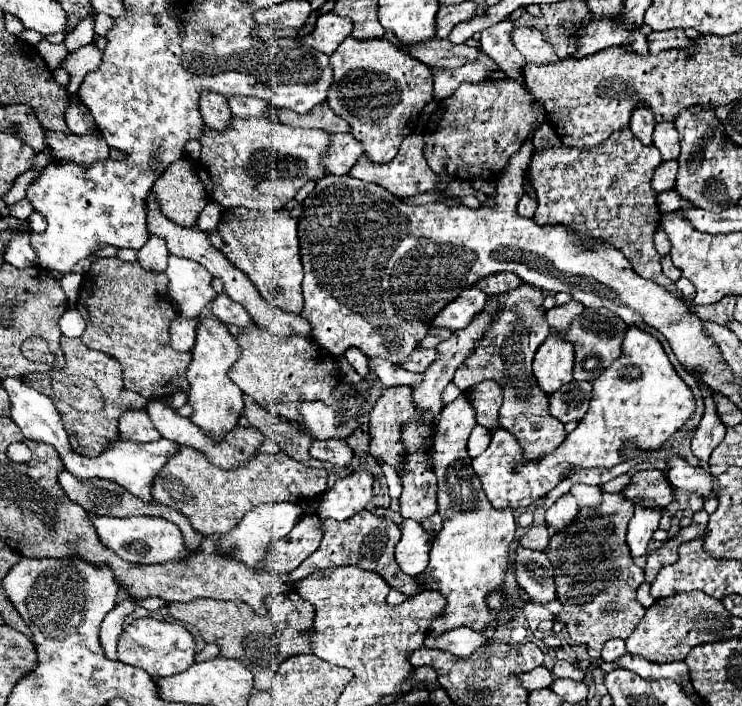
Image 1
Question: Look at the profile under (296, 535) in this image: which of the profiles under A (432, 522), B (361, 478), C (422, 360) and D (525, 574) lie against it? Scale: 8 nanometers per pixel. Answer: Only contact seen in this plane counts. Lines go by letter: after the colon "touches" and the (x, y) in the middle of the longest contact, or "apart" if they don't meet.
A: apart
B: touches (317, 514)
C: apart
D: apart

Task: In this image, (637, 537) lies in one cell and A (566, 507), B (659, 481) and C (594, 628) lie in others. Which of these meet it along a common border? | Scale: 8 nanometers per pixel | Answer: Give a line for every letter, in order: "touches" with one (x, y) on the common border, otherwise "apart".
A: apart
B: touches (649, 507)
C: touches (627, 531)

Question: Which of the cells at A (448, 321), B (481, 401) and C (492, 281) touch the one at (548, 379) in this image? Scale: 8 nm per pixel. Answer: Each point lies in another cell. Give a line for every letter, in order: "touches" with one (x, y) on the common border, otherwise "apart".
A: apart
B: apart
C: apart

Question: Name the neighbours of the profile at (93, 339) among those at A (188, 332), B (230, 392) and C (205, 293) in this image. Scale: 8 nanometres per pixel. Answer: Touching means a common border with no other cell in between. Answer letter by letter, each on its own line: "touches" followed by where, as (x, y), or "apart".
A: touches (169, 339)
B: touches (186, 370)
C: touches (168, 294)

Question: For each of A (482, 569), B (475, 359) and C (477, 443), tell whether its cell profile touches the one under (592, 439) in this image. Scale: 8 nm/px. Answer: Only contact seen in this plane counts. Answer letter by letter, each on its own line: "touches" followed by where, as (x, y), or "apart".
A: touches (484, 491)
B: touches (523, 449)
C: touches (486, 448)

